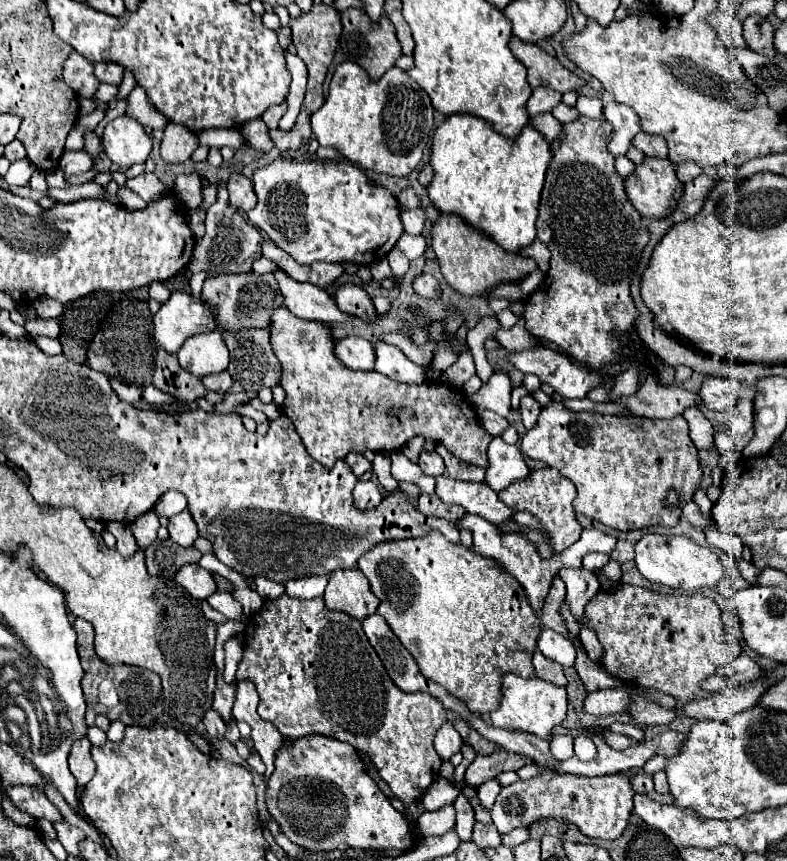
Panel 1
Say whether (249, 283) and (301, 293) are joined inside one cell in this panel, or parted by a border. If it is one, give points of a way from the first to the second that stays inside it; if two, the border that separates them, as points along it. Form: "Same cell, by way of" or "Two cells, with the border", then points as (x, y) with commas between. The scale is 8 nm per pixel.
Two cells, with the border (275, 275), (275, 278), (279, 283), (280, 291), (283, 293), (284, 296), (283, 305)

